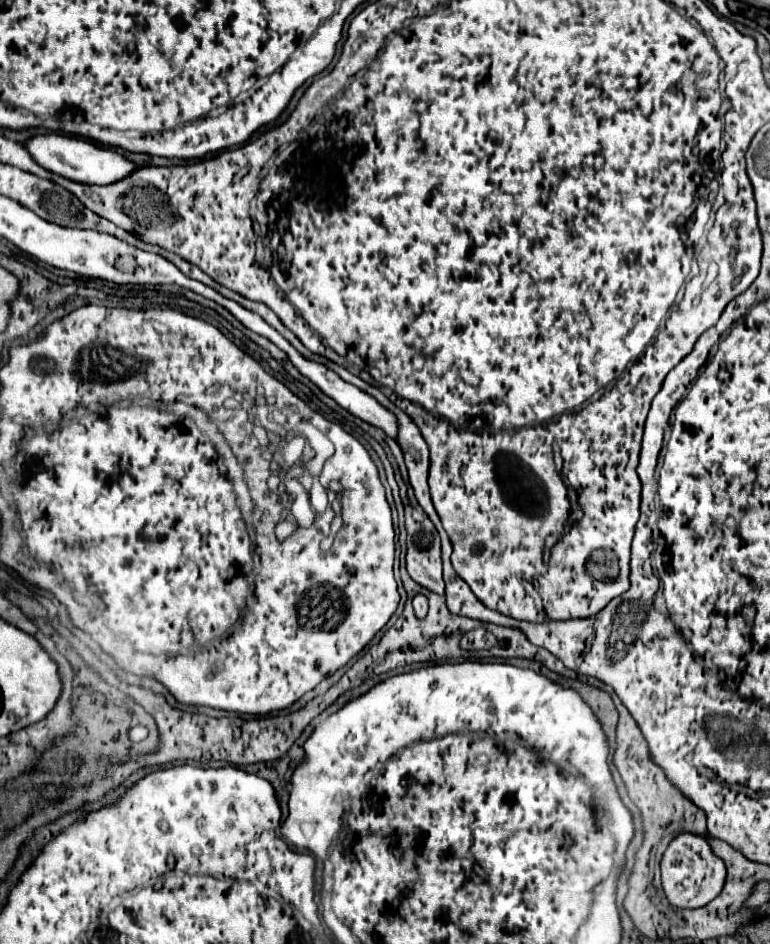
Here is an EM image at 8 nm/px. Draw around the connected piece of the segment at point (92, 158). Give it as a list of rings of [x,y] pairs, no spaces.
[[[47,133],[47,135],[33,135],[23,143],[23,147],[29,151],[29,155],[47,171],[53,171],[61,177],[67,177],[71,181],[87,183],[87,185],[105,185],[123,179],[129,175],[137,165],[115,153],[113,149],[97,147],[91,141],[85,141],[81,137],[69,137],[69,135],[59,135],[59,133]]]

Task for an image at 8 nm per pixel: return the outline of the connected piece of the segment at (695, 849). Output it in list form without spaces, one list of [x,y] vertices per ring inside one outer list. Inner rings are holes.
[[[693,835],[691,841],[684,838],[674,838],[661,861],[661,877],[663,889],[669,903],[677,909],[697,909],[711,903],[717,895],[721,895],[721,887],[725,885],[725,863],[713,855],[709,847],[709,839]],[[673,847],[677,847],[677,857],[673,857]]]

